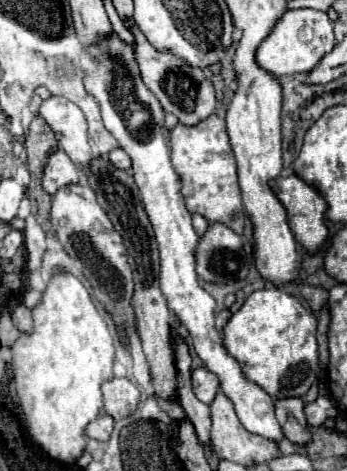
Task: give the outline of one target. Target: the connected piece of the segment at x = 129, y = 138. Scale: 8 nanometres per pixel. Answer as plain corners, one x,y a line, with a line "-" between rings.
116,31
110,37
88,45
86,53
94,61
94,71
84,73
86,91
96,97
104,127
116,137
118,145
130,155
134,181
140,189
148,219
154,227
156,241
160,247
160,289
168,301
168,309
176,319
188,329
196,355
202,359
204,367
218,375
220,389
234,403
236,415
246,427
246,431
260,435
268,441
280,443
282,429
274,417
274,401
256,383
248,381
234,357
222,347
222,335
214,327
214,299
200,285
196,273
196,247
200,237
194,235
190,213
186,211
184,199
180,195
180,179
170,163
170,131
164,125
164,111
152,91
144,85
140,77
140,67
136,61
136,43
126,43

